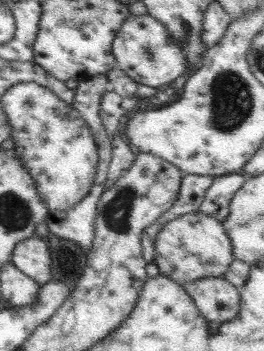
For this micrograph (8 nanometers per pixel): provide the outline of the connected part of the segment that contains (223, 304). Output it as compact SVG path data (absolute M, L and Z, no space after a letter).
M204 277L188 281L182 286L207 321L229 321L239 311L240 289L224 277Z

